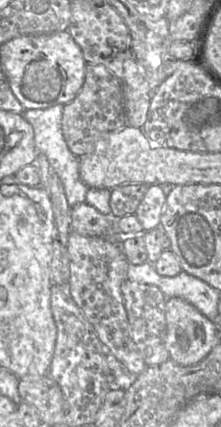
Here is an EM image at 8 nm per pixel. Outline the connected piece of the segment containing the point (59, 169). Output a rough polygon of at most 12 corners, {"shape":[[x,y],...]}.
{"shape":[[64,105],[26,109],[38,153],[70,207],[86,201],[79,158],[62,133]]}

